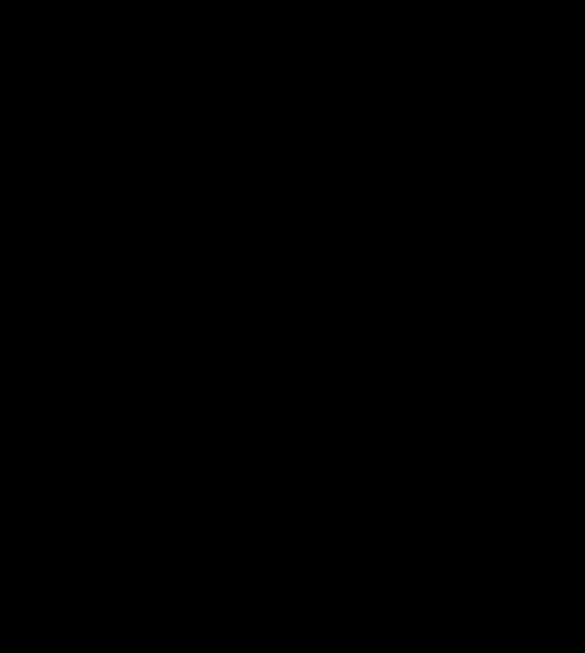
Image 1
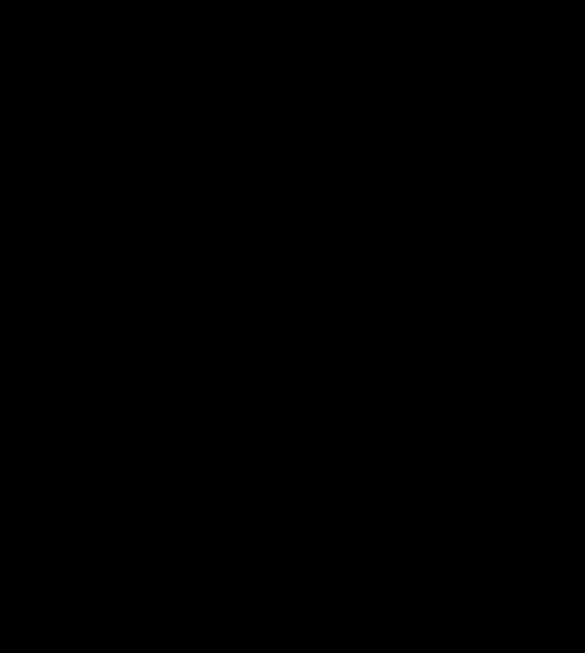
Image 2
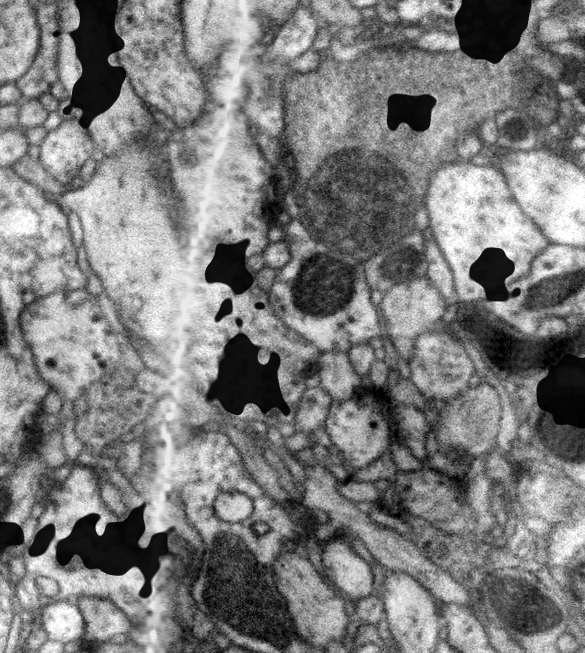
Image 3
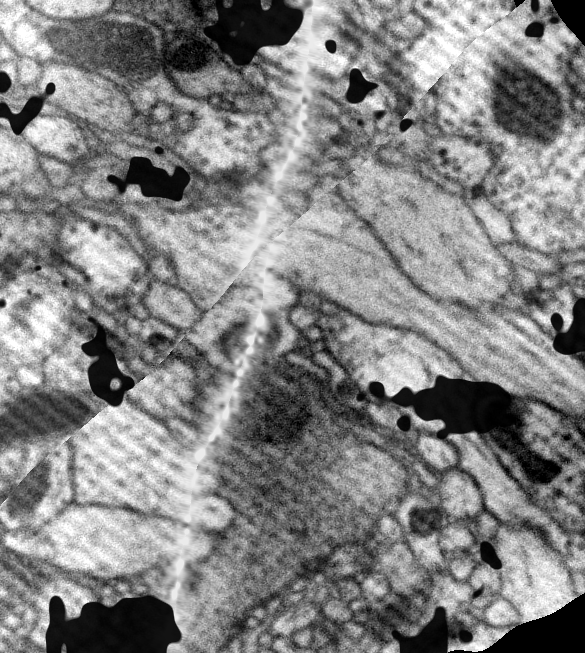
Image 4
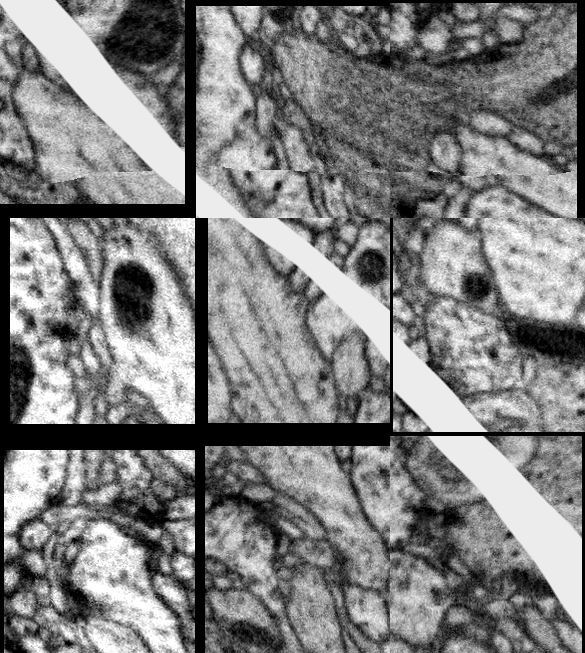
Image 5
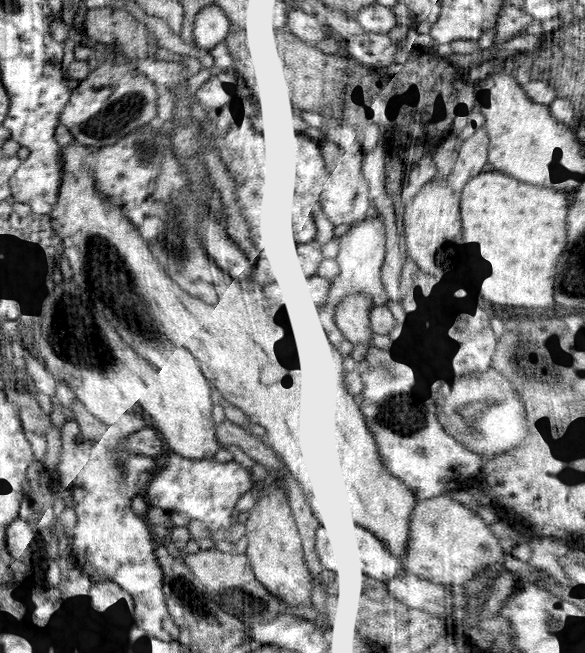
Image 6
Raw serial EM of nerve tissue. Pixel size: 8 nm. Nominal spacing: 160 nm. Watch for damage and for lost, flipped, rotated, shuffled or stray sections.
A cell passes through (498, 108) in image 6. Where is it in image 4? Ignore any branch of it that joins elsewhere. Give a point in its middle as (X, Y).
(107, 542)

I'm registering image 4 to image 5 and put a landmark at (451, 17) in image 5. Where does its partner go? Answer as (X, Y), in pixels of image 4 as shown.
(284, 638)

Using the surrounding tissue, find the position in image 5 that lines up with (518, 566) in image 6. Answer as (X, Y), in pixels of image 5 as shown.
(463, 607)

